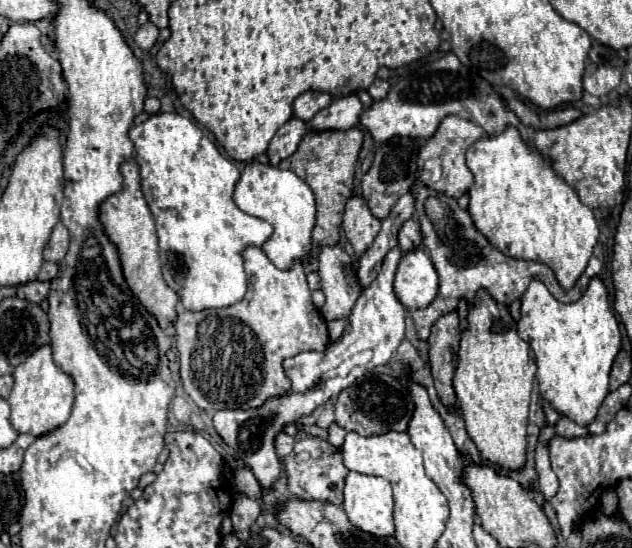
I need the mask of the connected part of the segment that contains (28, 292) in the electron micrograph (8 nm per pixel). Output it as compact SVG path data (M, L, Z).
M28 282L28 284L24 284L24 298L28 300L28 302L32 302L32 304L40 304L46 296L48 296L48 292L50 292L50 284L48 282Z

